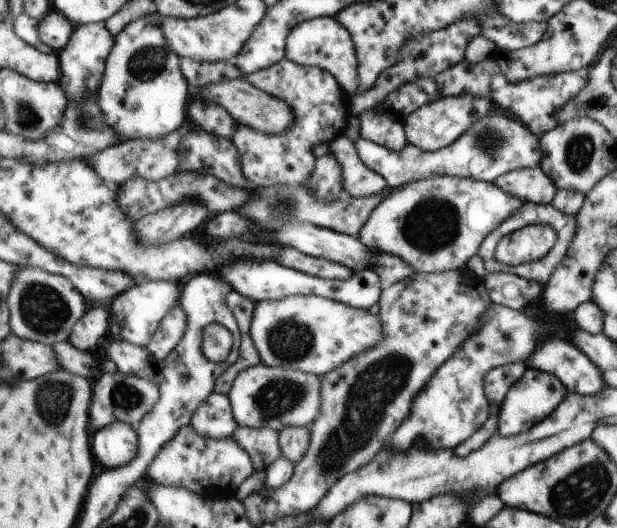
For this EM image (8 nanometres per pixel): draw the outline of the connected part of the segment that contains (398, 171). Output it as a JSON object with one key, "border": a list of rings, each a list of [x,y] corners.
{"border":[[[495,109],[495,113],[489,113],[480,120],[473,122],[453,143],[441,149],[426,152],[414,145],[406,143],[399,151],[393,151],[379,144],[373,143],[363,138],[356,139],[354,143],[355,151],[358,152],[359,159],[375,173],[381,174],[387,182],[387,187],[394,188],[405,186],[408,183],[419,181],[433,176],[453,176],[456,178],[469,178],[494,183],[495,178],[521,168],[534,168],[542,159],[542,150],[536,137],[520,120],[507,119],[507,113]]]}

